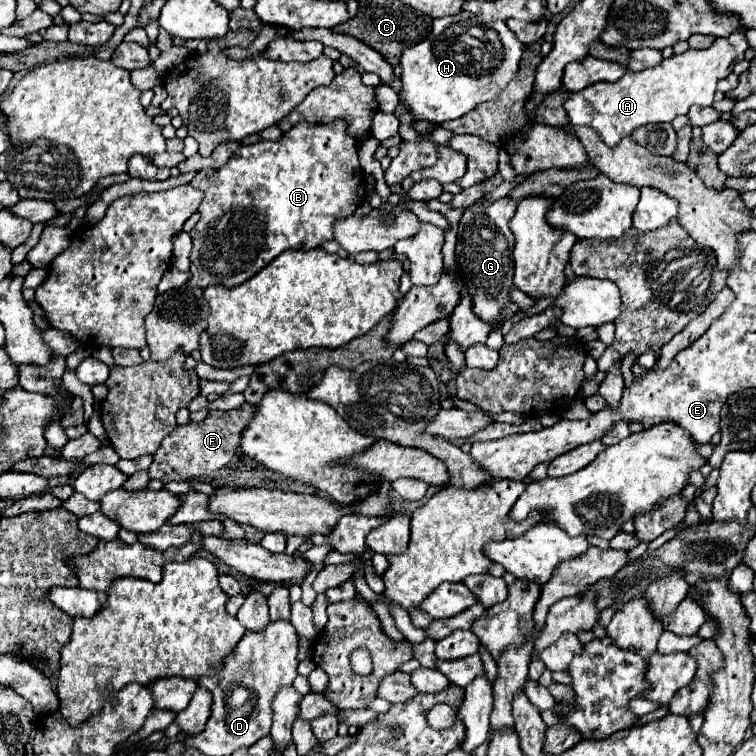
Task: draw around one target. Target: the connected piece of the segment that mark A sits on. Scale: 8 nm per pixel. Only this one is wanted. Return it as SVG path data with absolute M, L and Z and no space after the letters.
M735 31L725 39L717 39L709 49L689 49L681 55L663 59L657 67L633 73L627 71L623 79L615 83L595 83L583 91L569 93L563 107L569 115L569 123L561 131L569 133L577 125L589 125L597 131L605 145L615 147L623 137L633 135L643 125L649 123L671 123L677 115L687 115L691 105L709 107L717 89L717 81L733 71L737 59L743 59L747 49L747 39L743 31Z

